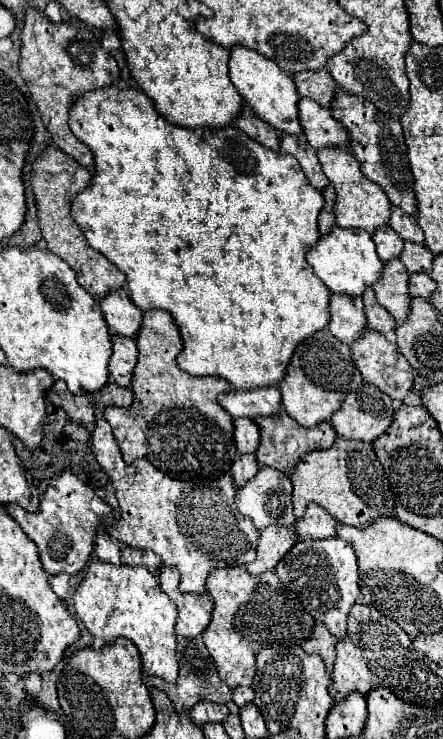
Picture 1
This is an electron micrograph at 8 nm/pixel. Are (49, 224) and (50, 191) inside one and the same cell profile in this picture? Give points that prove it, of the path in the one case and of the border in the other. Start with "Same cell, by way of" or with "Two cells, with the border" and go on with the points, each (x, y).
Same cell, by way of (46, 208)

